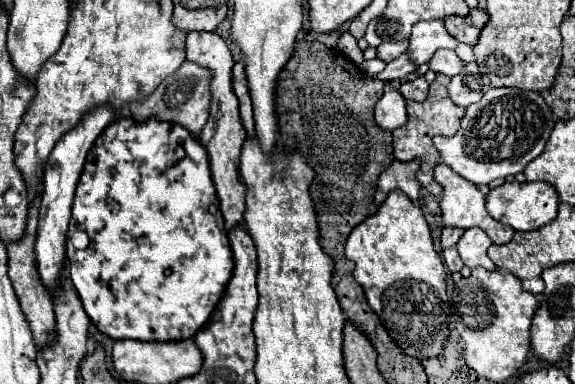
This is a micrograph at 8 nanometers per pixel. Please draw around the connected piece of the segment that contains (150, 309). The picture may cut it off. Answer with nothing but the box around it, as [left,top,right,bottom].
[66,118,232,340]

